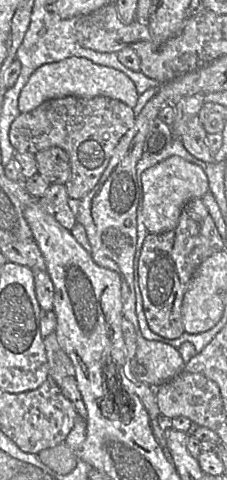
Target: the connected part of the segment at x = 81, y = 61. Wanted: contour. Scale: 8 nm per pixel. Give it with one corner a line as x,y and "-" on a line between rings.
70,57
58,62
44,64
36,69
19,94
18,109
21,113
28,113
45,101
66,96
108,97
117,99
133,108
140,95
134,82
123,72
96,64
87,58

